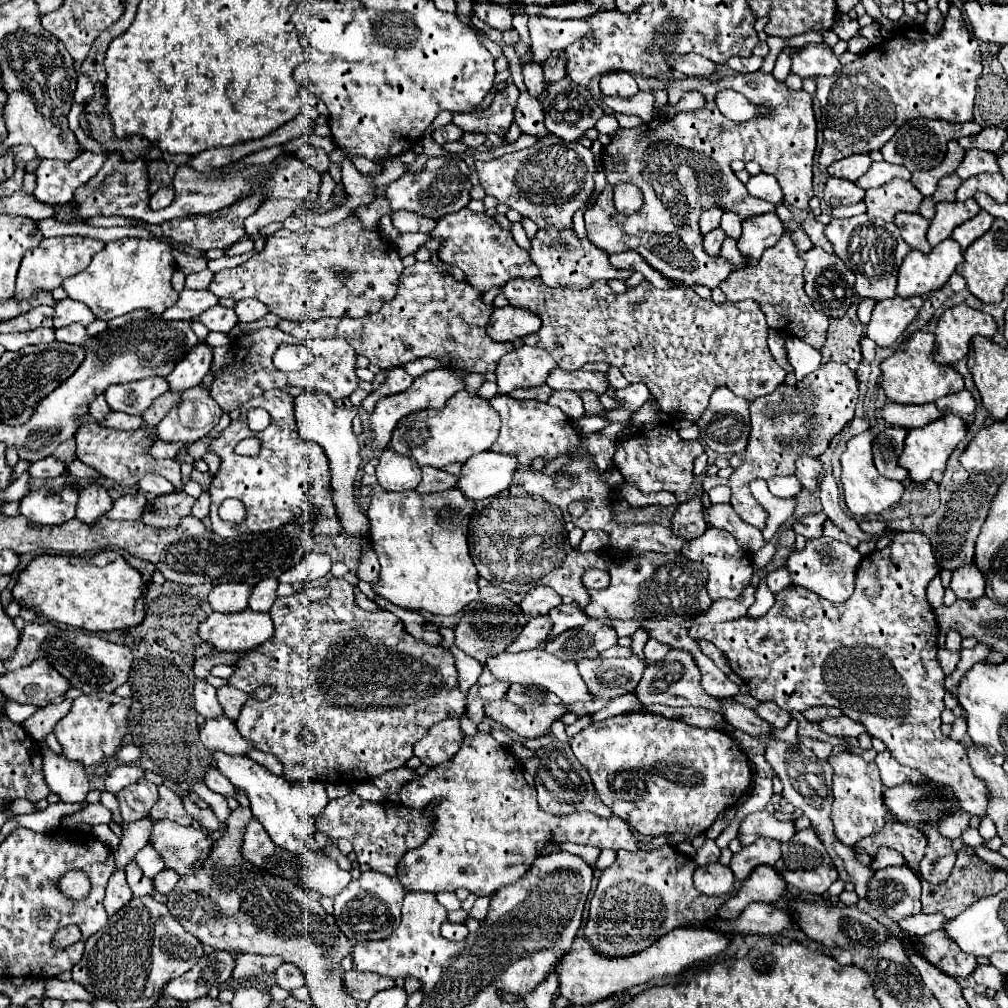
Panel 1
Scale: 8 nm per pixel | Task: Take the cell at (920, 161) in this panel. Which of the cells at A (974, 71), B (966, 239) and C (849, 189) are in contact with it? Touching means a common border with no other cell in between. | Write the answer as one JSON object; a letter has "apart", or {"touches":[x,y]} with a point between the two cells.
{"A":{"touches":[924,117]},"B":"apart","C":"apart"}

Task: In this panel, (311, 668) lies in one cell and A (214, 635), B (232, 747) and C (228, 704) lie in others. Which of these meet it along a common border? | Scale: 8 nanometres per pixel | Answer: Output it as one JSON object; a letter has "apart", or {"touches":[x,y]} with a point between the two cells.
{"A":{"touches":[266,641]},"B":{"touches":[242,735]},"C":{"touches":[239,689]}}

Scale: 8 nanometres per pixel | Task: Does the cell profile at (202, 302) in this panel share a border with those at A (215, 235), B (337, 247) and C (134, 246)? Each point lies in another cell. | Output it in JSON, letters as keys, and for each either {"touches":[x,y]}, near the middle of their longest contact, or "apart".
{"A":"apart","B":{"touches":[213,293]},"C":{"touches":[171,306]}}

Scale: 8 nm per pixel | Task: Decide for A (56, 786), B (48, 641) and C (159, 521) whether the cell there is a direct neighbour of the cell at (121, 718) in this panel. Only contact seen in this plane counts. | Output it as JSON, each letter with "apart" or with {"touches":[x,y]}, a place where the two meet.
{"A":{"touches":[74,761]},"B":{"touches":[97,691]},"C":"apart"}

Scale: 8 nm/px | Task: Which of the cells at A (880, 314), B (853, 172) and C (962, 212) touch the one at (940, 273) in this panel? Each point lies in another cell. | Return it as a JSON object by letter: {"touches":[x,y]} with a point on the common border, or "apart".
{"A":{"touches":[910,297]},"B":"apart","C":{"touches":[941,241]}}

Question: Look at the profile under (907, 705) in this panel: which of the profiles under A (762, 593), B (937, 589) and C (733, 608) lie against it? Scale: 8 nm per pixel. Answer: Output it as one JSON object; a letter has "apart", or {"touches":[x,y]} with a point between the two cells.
{"A":{"touches":[765,612]},"B":{"touches":[926,591]},"C":{"touches":[719,622]}}

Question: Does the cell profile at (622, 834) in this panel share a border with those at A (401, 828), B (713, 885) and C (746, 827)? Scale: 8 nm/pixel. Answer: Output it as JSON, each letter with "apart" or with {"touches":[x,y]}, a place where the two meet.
{"A":{"touches":[427,838]},"B":"apart","C":"apart"}

